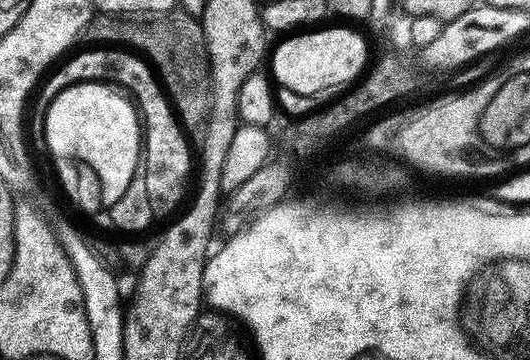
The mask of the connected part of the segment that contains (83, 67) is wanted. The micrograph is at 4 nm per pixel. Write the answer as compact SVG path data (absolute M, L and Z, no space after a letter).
M86 46L83 52L77 52L67 55L57 65L59 68L55 67L41 81L36 92L36 100L38 96L42 106L48 106L64 89L83 82L123 84L123 86L118 86L125 89L132 97L133 103L140 113L141 123L144 125L144 173L154 215L158 218L168 215L181 202L182 195L186 192L186 179L190 176L190 144L186 141L187 133L161 83L156 79L151 65L141 55L133 56L130 50L123 50L118 46Z

